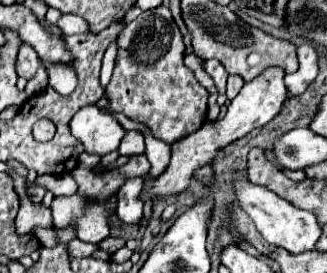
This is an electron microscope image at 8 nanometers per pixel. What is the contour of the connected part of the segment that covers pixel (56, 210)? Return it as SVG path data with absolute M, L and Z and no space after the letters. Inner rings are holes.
M77 194L75 196L55 196L51 202L51 212L53 212L53 226L65 228L71 222L75 222L79 240L99 244L111 232L107 214L115 212L115 196L111 196L109 202L103 206L87 202L85 198Z

